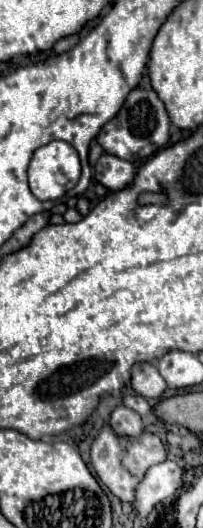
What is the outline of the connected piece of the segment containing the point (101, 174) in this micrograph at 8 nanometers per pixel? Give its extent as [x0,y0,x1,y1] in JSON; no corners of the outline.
[96,154,134,190]

